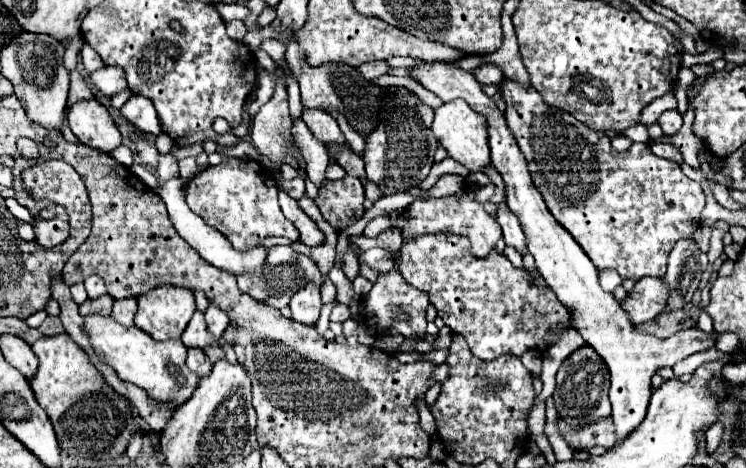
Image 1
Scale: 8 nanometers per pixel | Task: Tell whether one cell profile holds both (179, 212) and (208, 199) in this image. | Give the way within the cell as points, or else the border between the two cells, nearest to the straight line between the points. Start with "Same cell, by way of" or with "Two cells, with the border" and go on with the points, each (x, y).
Two cells, with the border (189, 181), (185, 189), (185, 199), (192, 212), (201, 216), (206, 224), (219, 230), (230, 241), (234, 250), (248, 251), (258, 246)

